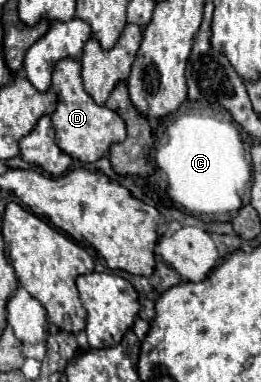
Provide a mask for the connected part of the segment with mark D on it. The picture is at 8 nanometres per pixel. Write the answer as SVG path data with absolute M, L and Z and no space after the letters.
M64 57L56 63L54 73L52 73L52 89L58 95L58 107L52 113L52 123L56 129L58 147L64 153L84 163L92 163L108 151L110 143L124 141L126 137L124 119L118 113L112 113L112 109L104 105L96 105L92 97L88 97L84 83L82 83L82 65L78 59Z

